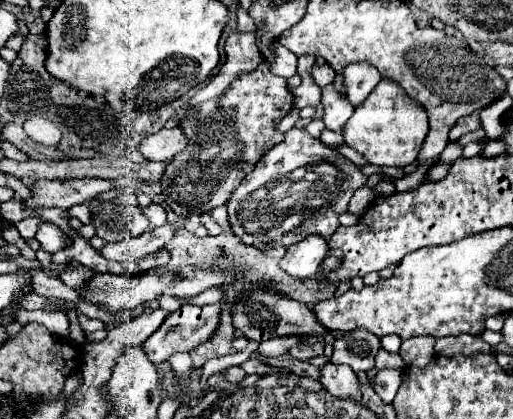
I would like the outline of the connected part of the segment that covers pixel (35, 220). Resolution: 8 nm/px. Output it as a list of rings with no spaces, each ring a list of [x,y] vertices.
[[[30,217],[30,219],[24,219],[24,221],[16,223],[16,227],[18,227],[18,231],[20,231],[22,237],[34,237],[36,231],[38,231],[38,227],[40,227],[44,221],[46,221],[46,219],[42,219],[42,217]]]

